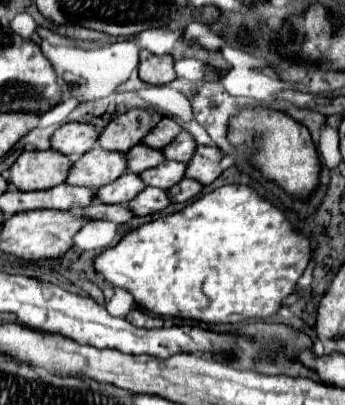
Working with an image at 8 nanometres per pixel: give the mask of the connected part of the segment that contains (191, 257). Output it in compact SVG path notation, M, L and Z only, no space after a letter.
M223 185L223 187L219 187L219 189L199 197L195 201L191 201L191 203L187 203L181 211L175 211L175 213L171 213L167 217L159 217L159 219L151 221L151 223L145 223L145 225L129 231L127 235L121 237L121 241L115 247L95 255L93 257L93 267L95 267L95 271L99 275L105 277L107 283L111 283L115 287L121 287L121 289L127 289L133 295L137 307L143 309L143 311L147 309L149 313L155 313L155 315L161 315L161 317L163 315L167 315L167 317L181 317L181 319L191 319L191 321L201 321L201 323L239 323L243 319L265 319L265 317L271 317L273 313L277 313L277 309L281 307L281 301L295 291L295 283L303 275L303 271L305 271L305 267L309 263L309 257L311 257L311 243L309 243L309 239L297 235L291 229L291 225L285 219L281 209L273 207L267 199L259 197L247 185Z

